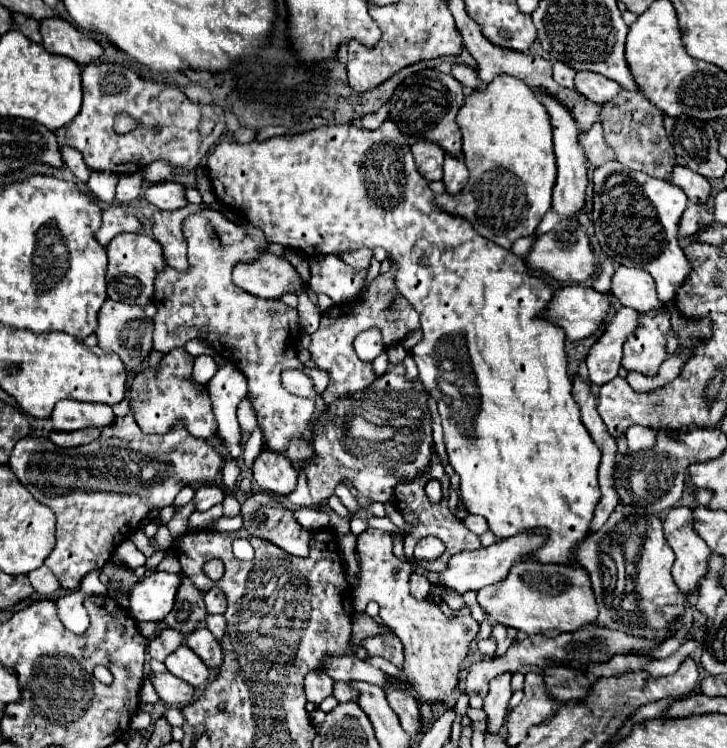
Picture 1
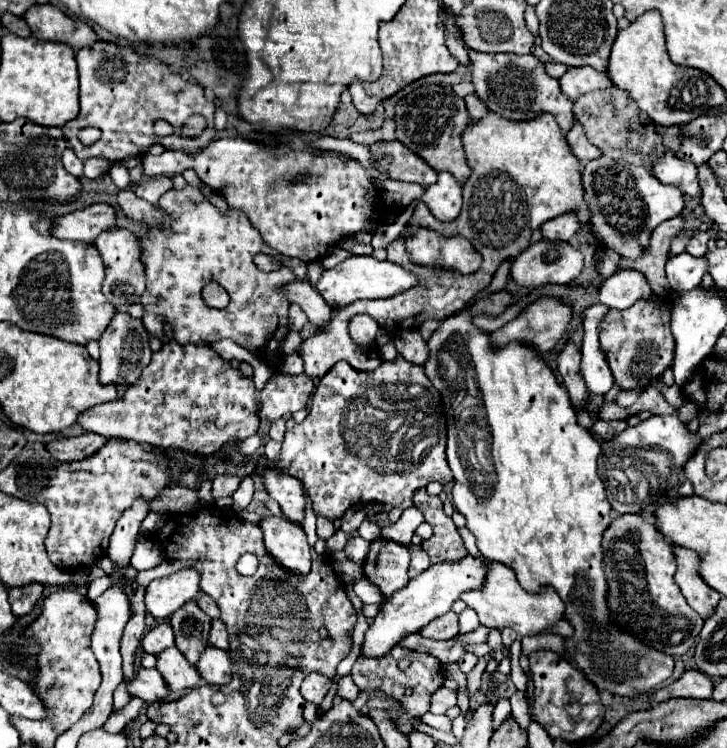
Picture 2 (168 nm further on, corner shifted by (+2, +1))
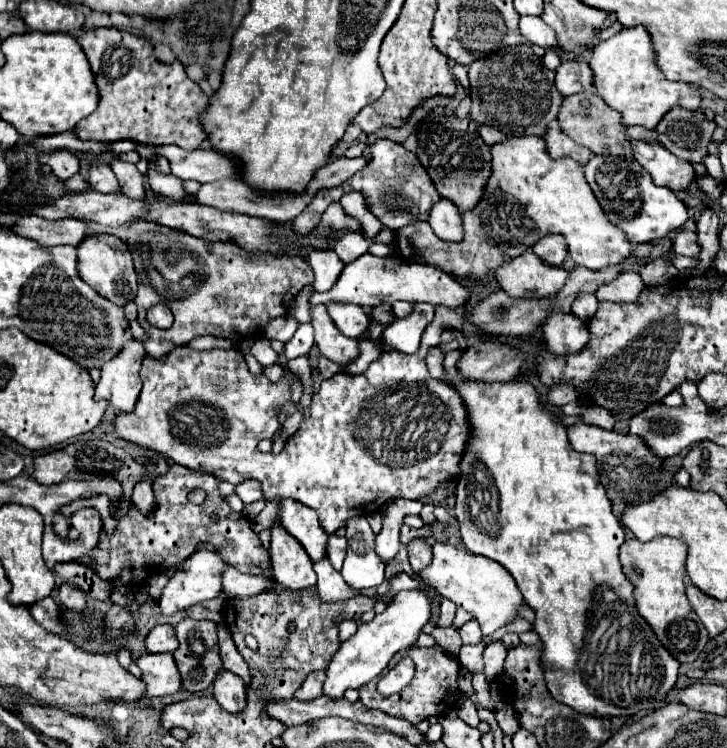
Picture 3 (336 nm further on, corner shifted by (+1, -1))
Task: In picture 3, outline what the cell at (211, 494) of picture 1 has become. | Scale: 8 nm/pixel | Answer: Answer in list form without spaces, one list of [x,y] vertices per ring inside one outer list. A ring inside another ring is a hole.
[[[244,480],[242,484],[236,484],[236,496],[248,504],[248,502],[256,502],[262,498],[262,492],[260,492],[260,484],[256,480]]]

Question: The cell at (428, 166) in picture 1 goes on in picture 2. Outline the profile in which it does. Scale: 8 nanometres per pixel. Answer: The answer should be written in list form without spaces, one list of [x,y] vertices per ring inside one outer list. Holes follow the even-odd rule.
[[[399,140],[393,142],[375,142],[369,146],[375,160],[391,156],[391,164],[387,168],[387,176],[393,180],[403,182],[415,182],[423,188],[429,188],[437,182],[437,172],[419,160],[417,154],[413,154],[407,146],[403,146]]]

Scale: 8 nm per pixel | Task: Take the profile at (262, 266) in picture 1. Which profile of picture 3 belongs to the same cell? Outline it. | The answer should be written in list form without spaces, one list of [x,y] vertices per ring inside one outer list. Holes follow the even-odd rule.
[[[324,304],[310,306],[310,316],[314,326],[314,338],[322,356],[338,364],[348,364],[348,360],[356,358],[356,340],[346,338],[342,332],[338,332]]]

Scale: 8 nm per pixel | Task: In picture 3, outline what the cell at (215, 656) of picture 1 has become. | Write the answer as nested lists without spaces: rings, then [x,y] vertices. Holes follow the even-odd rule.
[[[220,670],[214,678],[214,698],[226,712],[240,712],[246,704],[246,684],[230,670]]]

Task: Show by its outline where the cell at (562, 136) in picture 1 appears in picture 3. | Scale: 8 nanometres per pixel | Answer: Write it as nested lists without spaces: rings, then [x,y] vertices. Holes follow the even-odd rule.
[[[548,234],[544,238],[540,238],[534,246],[532,246],[534,254],[540,256],[544,262],[548,264],[562,264],[564,258],[566,258],[566,238],[560,236],[560,234]]]

